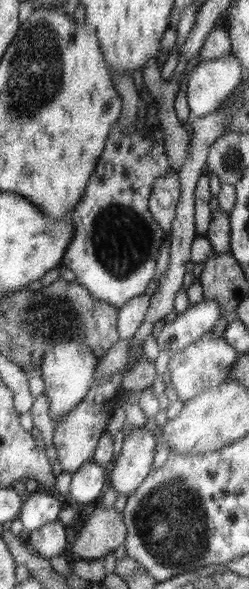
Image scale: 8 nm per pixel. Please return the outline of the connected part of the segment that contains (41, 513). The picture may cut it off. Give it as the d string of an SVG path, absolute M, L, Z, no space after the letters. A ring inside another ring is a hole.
M47 492L28 494L23 510L20 511L23 529L34 532L41 526L56 521L62 509L62 499L54 495L51 496Z

